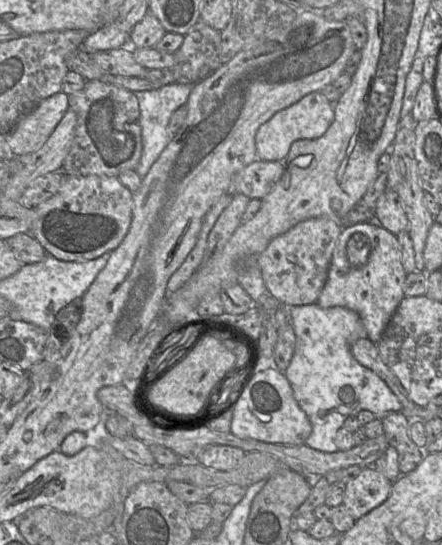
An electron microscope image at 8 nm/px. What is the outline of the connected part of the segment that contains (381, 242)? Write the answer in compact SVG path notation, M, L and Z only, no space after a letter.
M375 220L347 225L342 228L337 240L327 281L316 303L323 308L342 306L357 312L366 329L367 338L376 344L405 297L407 274L397 235Z

